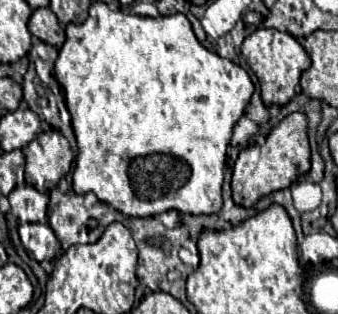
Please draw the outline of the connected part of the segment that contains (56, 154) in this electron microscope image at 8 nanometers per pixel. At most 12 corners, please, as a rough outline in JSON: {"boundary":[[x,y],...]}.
{"boundary":[[59,130],[23,148],[25,182],[51,192],[73,164]]}

